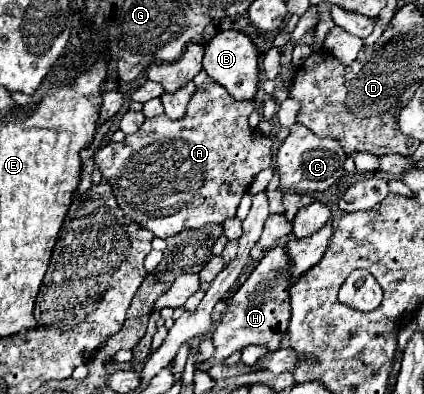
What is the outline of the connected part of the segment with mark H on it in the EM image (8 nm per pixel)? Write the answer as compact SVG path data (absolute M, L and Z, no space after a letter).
M282 245L274 247L264 255L264 259L256 265L256 269L250 273L250 277L238 287L238 291L230 299L228 313L218 323L212 343L216 347L214 355L202 365L204 371L210 367L222 363L226 357L230 357L236 349L246 345L260 345L268 347L270 351L276 351L288 331L290 321L290 259L286 255L286 249Z

